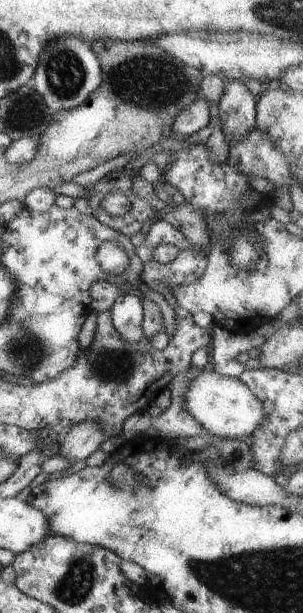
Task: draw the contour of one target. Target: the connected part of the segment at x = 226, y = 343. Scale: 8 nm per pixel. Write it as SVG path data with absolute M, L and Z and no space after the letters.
M214 325L212 327L212 364L214 371L231 378L239 378L240 374L249 368L248 364L236 361L236 356L242 351L249 351L252 347L259 347L267 337L260 335L257 330L248 333L234 333Z

